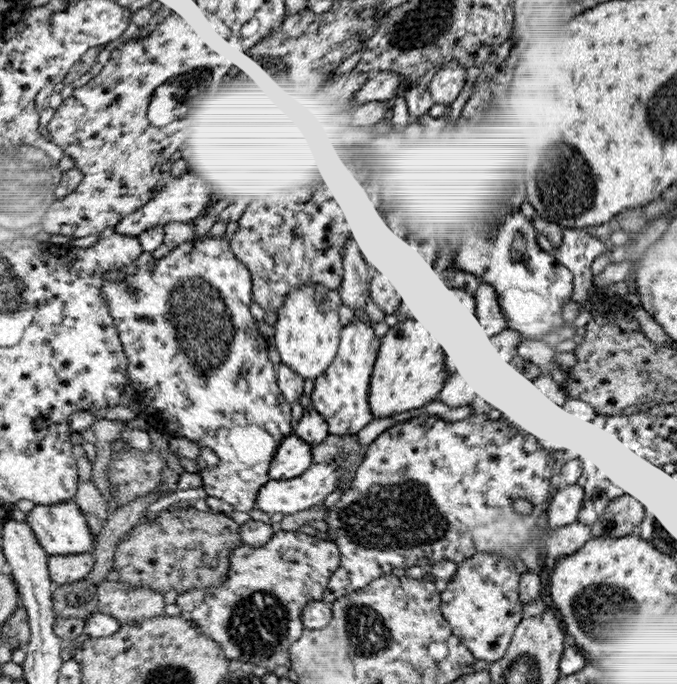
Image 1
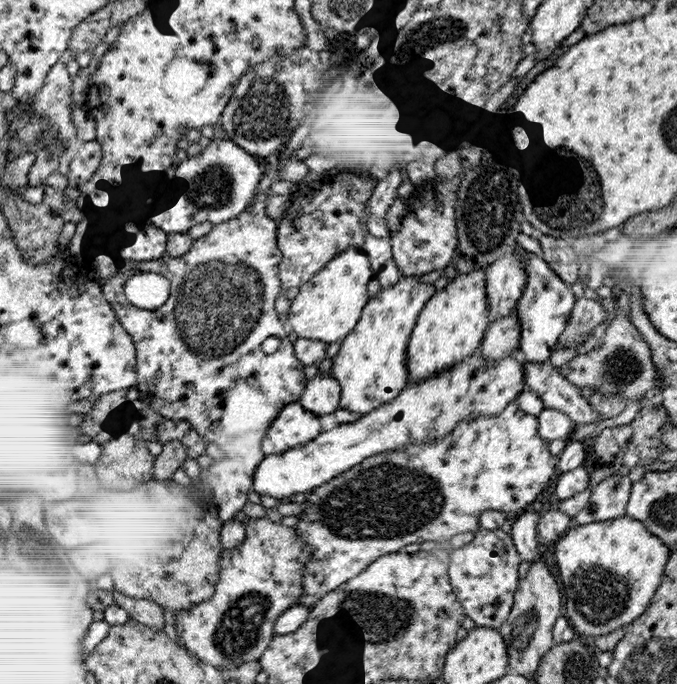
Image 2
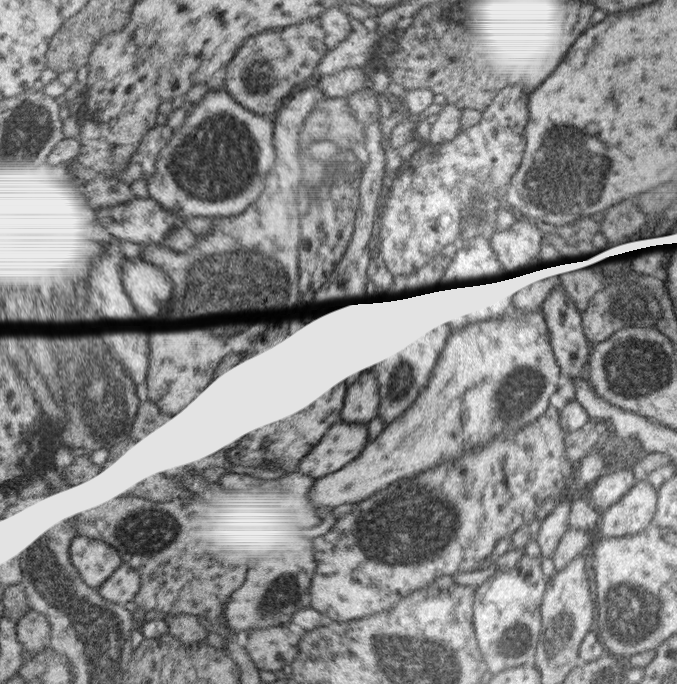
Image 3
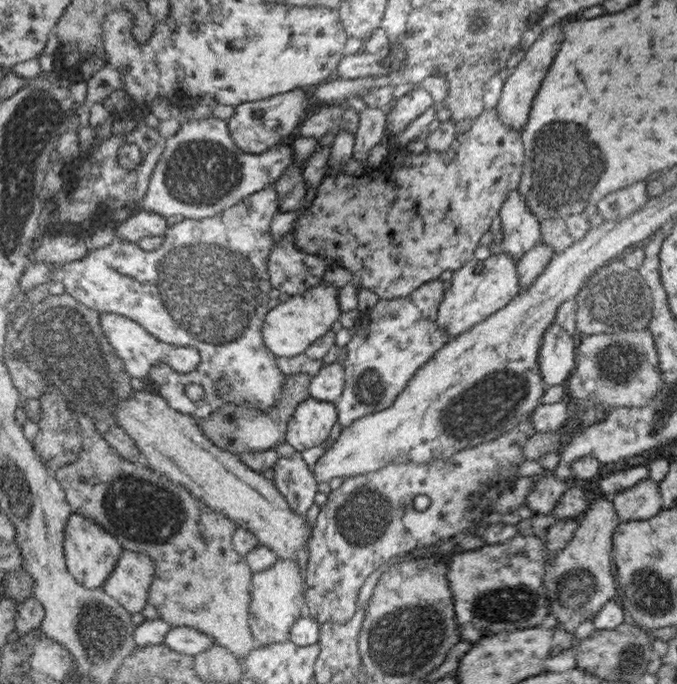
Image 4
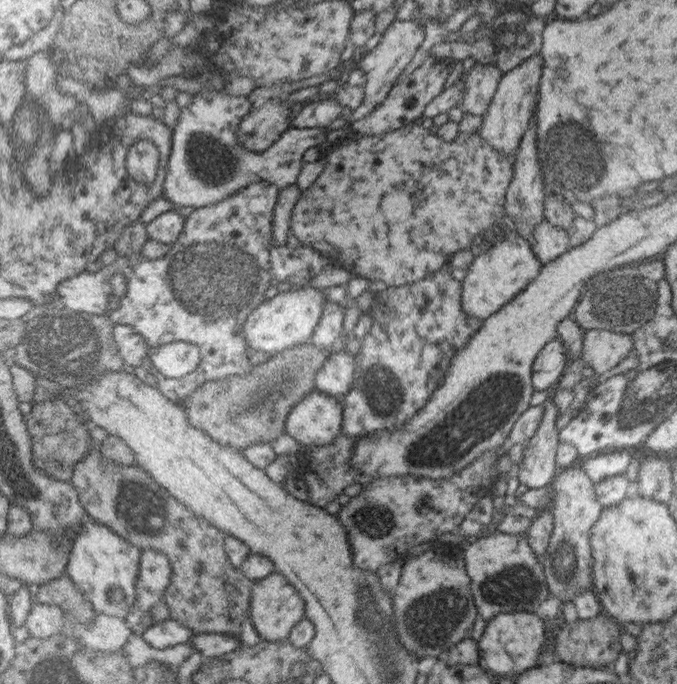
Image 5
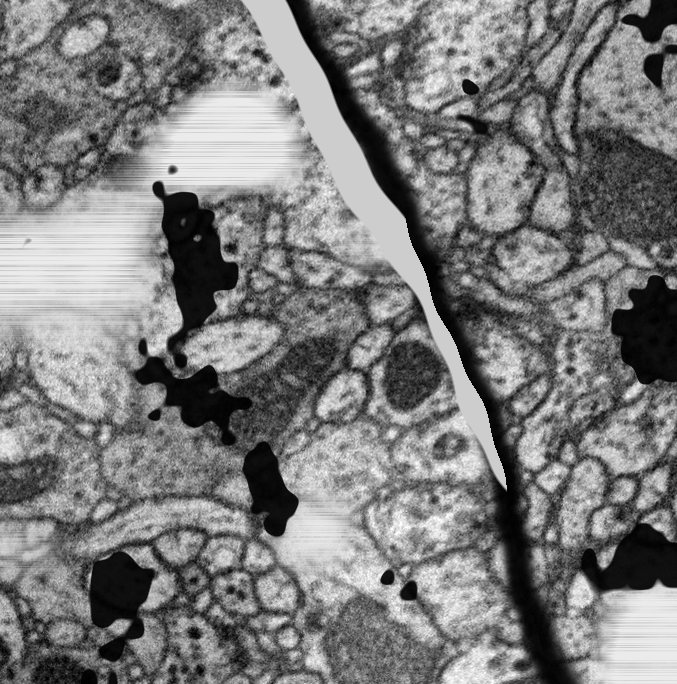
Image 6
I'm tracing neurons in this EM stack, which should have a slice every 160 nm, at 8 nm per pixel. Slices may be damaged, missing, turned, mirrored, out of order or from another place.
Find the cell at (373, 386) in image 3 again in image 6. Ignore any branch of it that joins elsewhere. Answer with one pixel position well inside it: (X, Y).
(369, 348)

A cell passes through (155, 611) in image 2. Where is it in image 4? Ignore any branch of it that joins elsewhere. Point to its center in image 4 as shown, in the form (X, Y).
(218, 666)

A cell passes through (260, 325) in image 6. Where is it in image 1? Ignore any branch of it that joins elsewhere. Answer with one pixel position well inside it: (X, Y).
(310, 333)

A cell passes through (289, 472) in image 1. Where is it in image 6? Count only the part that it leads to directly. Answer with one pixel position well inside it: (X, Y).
(344, 399)

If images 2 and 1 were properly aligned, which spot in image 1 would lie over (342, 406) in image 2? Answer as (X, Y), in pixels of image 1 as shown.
(335, 433)

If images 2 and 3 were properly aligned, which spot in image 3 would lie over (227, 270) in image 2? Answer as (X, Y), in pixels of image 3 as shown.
(247, 278)

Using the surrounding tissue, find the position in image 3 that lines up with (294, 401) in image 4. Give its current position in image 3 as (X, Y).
(323, 424)

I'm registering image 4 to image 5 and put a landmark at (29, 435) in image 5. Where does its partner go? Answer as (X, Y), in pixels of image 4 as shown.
(28, 433)

